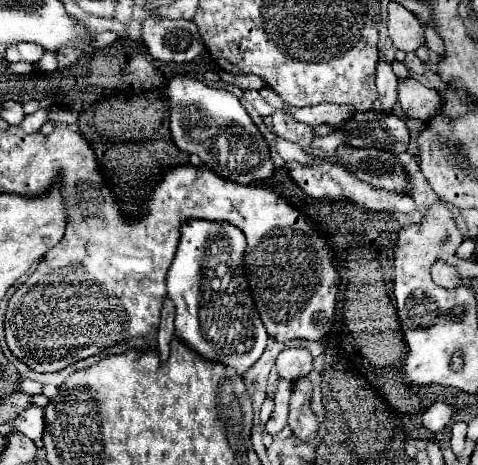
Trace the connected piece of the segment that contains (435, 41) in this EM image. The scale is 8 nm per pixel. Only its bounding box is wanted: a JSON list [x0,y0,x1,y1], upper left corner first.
[420,23,445,56]

